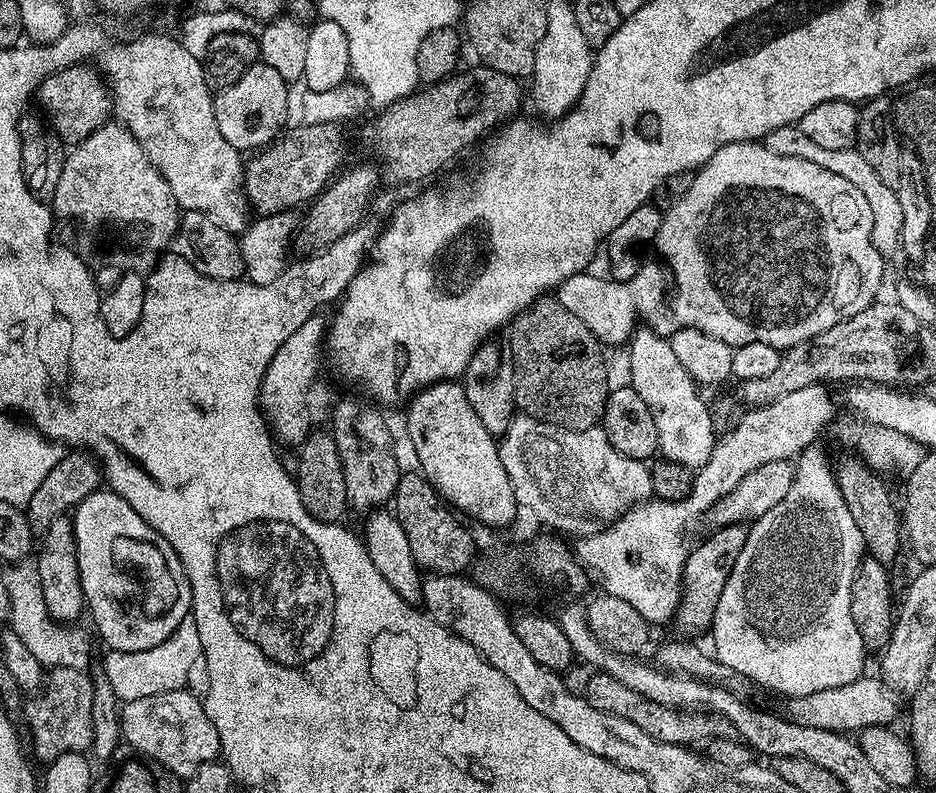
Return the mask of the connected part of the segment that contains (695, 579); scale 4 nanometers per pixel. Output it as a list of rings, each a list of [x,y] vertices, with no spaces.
[[[728,524],[725,528],[712,530],[697,548],[695,545],[689,551],[684,567],[680,606],[674,617],[674,624],[682,631],[707,633],[711,629],[718,598],[722,598],[722,590],[726,590],[726,578],[730,578],[730,570],[734,570],[734,562],[738,562],[738,554],[742,554],[747,537],[748,528],[744,524]]]

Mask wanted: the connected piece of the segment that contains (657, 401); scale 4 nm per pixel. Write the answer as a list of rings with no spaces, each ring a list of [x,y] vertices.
[[[640,326],[633,331],[627,345],[628,372],[632,375],[630,386],[638,398],[646,402],[650,418],[654,418],[654,427],[658,429],[659,455],[670,462],[698,470],[710,458],[718,435],[711,425],[709,405],[700,397],[701,389],[686,366],[678,362],[671,343],[659,334],[648,326]]]

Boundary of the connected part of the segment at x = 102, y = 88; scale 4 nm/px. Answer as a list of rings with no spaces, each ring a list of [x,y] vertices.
[[[87,63],[72,65],[66,69],[50,71],[38,84],[38,101],[44,107],[43,115],[49,128],[65,145],[81,144],[94,130],[109,123],[112,111],[112,93],[101,73]]]

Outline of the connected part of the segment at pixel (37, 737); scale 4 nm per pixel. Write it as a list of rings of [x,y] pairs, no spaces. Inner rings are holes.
[[[55,668],[51,669],[52,685],[48,688],[45,696],[37,695],[36,701],[27,709],[28,712],[28,732],[32,735],[32,748],[36,751],[36,756],[43,762],[50,762],[67,752],[87,753],[92,742],[92,722],[91,722],[91,696],[92,682],[87,671],[78,669]]]

